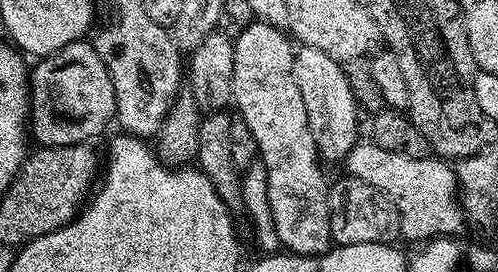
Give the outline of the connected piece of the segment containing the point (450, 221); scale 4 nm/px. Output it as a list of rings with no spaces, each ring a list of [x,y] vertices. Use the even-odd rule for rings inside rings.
[[[369,140],[360,141],[347,153],[346,173],[352,178],[373,184],[393,204],[399,213],[400,235],[414,244],[423,244],[428,239],[455,236],[465,226],[465,211],[457,197],[455,171],[446,161],[438,157],[414,158],[377,148]],[[448,166],[448,167],[447,167]]]

